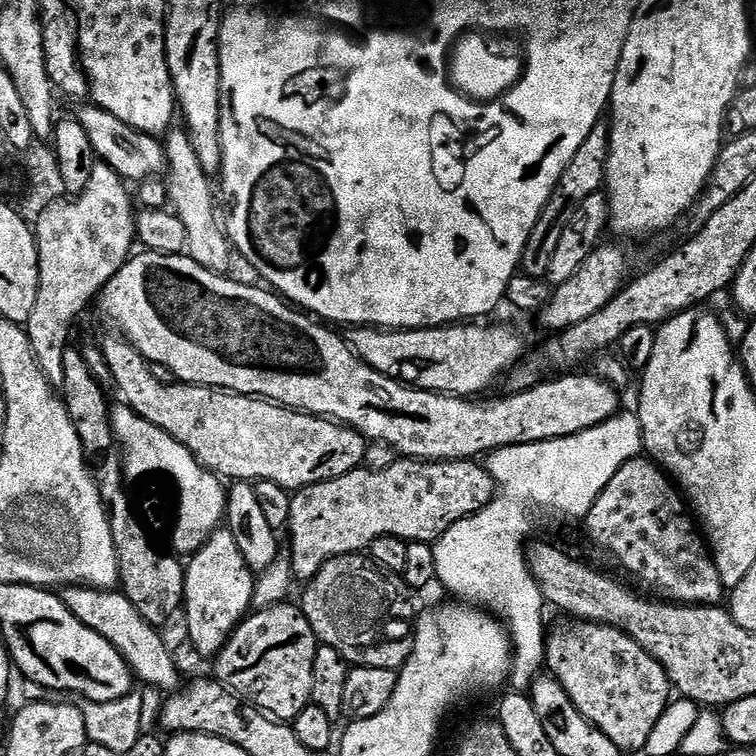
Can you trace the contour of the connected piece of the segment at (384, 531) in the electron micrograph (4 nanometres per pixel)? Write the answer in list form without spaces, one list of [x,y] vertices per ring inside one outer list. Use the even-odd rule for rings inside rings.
[[[397,458],[386,470],[374,470],[367,466],[355,468],[352,472],[326,482],[311,484],[299,489],[292,496],[290,518],[286,535],[286,548],[290,553],[292,573],[297,581],[313,580],[318,570],[335,556],[355,556],[371,549],[378,538],[393,536],[406,541],[432,544],[440,540],[454,522],[462,522],[466,517],[479,512],[482,502],[493,499],[494,485],[487,467],[476,460],[413,460]]]

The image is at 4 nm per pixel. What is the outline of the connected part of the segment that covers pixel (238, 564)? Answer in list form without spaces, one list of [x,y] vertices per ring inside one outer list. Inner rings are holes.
[[[226,526],[217,528],[212,537],[192,553],[184,570],[182,612],[186,617],[191,647],[196,647],[208,658],[224,649],[228,637],[249,615],[256,582],[257,577],[246,566],[246,558],[242,558],[232,531]]]

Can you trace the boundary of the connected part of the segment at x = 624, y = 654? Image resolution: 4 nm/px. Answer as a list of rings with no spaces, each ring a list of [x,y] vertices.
[[[595,622],[568,623],[572,624],[562,625],[553,636],[551,633],[547,637],[544,650],[547,671],[562,686],[562,690],[570,694],[570,702],[578,706],[578,714],[602,730],[602,734],[606,734],[606,738],[610,738],[610,742],[614,742],[621,753],[643,753],[651,730],[667,710],[674,692],[666,670],[654,657],[646,654],[646,650],[642,650],[642,646],[638,646],[638,642],[634,642],[634,638],[630,638],[627,632]]]

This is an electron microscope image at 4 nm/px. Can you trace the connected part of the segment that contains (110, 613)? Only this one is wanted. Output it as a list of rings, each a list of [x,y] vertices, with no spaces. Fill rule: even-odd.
[[[74,584],[71,588],[65,588],[62,592],[64,605],[90,630],[98,630],[122,658],[126,658],[128,665],[132,667],[132,675],[137,681],[149,684],[152,688],[161,688],[164,694],[171,694],[181,687],[180,668],[176,665],[177,657],[166,646],[161,629],[155,628],[130,602],[130,598],[124,596],[123,591],[109,590],[106,588],[87,588],[84,584]]]

